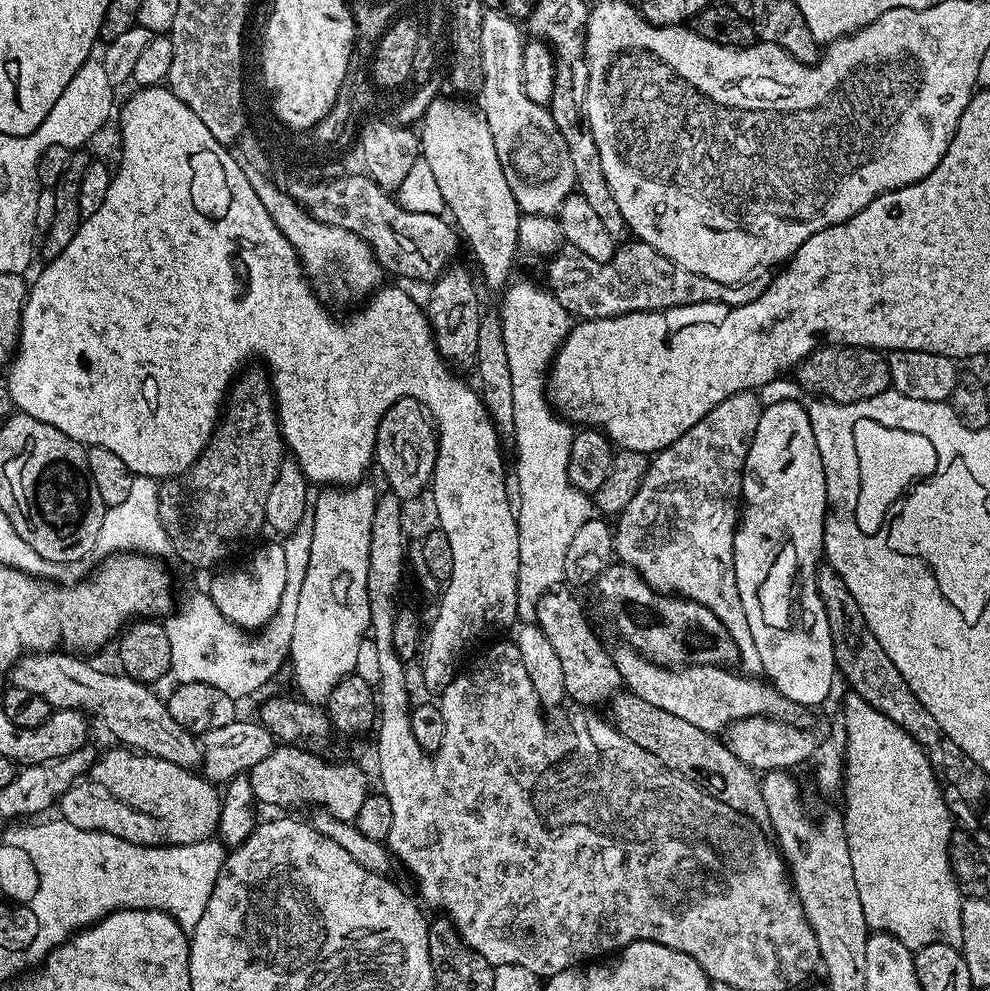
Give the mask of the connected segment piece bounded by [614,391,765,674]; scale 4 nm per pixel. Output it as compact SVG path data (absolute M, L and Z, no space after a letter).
M755 391L739 392L730 398L720 400L718 406L714 406L714 410L710 410L710 414L706 414L706 418L702 418L702 422L690 426L690 430L686 430L686 434L682 434L682 438L678 438L678 442L674 442L669 448L662 448L660 452L651 457L646 478L642 478L642 486L638 486L638 494L634 494L634 498L630 498L630 506L626 506L626 510L620 513L614 524L616 538L615 559L621 564L631 566L655 592L682 596L685 600L698 602L702 606L706 606L706 610L713 612L722 622L722 626L726 626L726 630L736 647L738 664L741 664L745 668L743 671L748 674L756 674L752 672L759 673L761 666L758 658L758 646L754 646L754 638L750 635L750 630L746 626L746 614L742 610L742 602L738 598L738 582L734 578L734 538L738 527L738 513L742 508L746 454L750 450L750 442L754 438L754 430L758 430L758 418L762 418L764 410L765 405Z

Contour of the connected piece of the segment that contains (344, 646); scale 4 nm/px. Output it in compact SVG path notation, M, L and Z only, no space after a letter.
M361 482L355 486L332 486L320 497L315 497L310 508L312 537L310 538L310 566L306 566L306 579L302 594L292 613L292 646L290 668L296 674L299 695L311 704L324 706L330 690L342 678L355 673L359 644L369 635L370 598L368 597L368 567L370 566L370 526L374 522L374 506L378 492Z

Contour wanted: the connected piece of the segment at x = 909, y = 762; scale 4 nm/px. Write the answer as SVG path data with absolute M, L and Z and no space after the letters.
M867 706L859 707L848 708L842 713L842 719L848 731L848 753L842 793L842 800L844 800L842 815L844 818L846 842L850 846L850 862L854 866L854 882L858 882L858 898L862 898L862 914L866 914L866 922L872 932L890 934L894 938L898 938L898 942L902 942L902 946L913 950L941 943L942 938L959 938L962 934L962 897L960 888L952 876L952 867L948 861L947 845L952 837L954 825L952 825L952 816L948 813L948 804L940 797L942 785L936 779L926 754L920 749L918 742L914 742L914 738L910 738L898 725L890 722L890 718L878 714L878 710Z

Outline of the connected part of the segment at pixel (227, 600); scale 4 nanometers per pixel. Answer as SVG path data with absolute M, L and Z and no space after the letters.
M281 541L266 542L250 553L242 562L233 563L216 575L208 593L216 609L232 624L247 631L264 627L280 605L286 586L286 554Z

